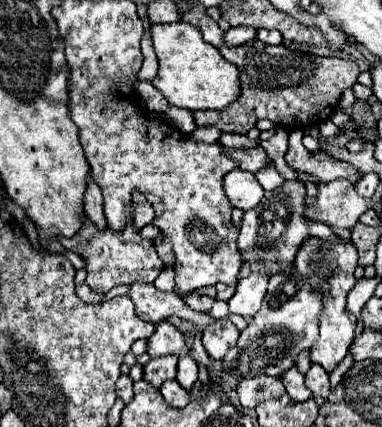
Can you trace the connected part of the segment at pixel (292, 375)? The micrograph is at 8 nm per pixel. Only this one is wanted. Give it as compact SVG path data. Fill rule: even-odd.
M293 366L293 368L289 368L285 374L283 374L283 384L285 384L285 390L287 390L287 394L291 396L291 400L295 400L295 402L305 402L305 400L309 400L311 398L311 392L307 390L307 386L305 386L305 376Z

